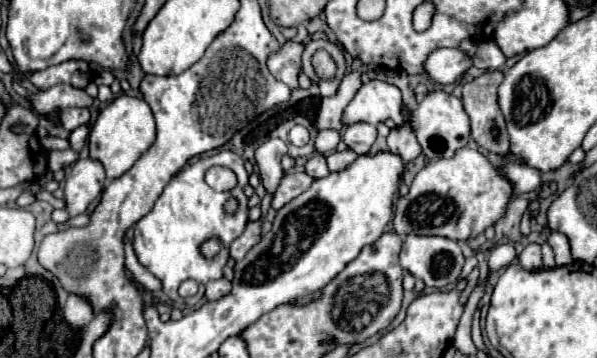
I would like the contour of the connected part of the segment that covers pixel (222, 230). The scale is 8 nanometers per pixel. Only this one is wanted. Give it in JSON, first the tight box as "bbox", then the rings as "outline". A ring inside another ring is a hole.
{"bbox":[133,150,247,306],"outline":[[[231,150],[217,152],[213,156],[199,158],[197,162],[185,166],[163,190],[163,194],[157,198],[153,204],[151,212],[145,214],[137,224],[133,232],[133,250],[137,254],[137,260],[141,266],[145,266],[155,278],[161,280],[165,296],[169,296],[171,302],[177,304],[187,304],[195,306],[203,298],[205,284],[209,280],[221,278],[223,276],[223,266],[227,264],[229,258],[229,244],[241,236],[247,224],[247,196],[243,194],[243,186],[247,184],[247,172],[243,166],[243,158],[237,156]],[[209,166],[225,166],[229,170],[235,170],[239,186],[235,186],[229,192],[215,192],[207,182],[205,182],[205,172]],[[229,198],[235,198],[239,202],[237,210],[233,214],[225,212],[225,202]],[[209,238],[219,238],[221,250],[213,258],[205,258],[201,254],[201,244]],[[183,280],[195,280],[199,284],[199,292],[183,300],[177,294],[177,288]]]}

